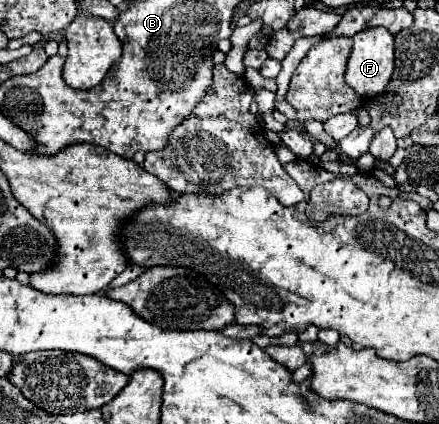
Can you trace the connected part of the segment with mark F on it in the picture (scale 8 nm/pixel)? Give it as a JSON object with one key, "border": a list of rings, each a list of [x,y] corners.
{"border":[[[363,29],[363,33],[353,37],[353,49],[347,59],[347,73],[345,81],[349,87],[353,87],[361,97],[375,97],[383,93],[385,85],[389,83],[393,73],[393,35],[383,29]]]}

